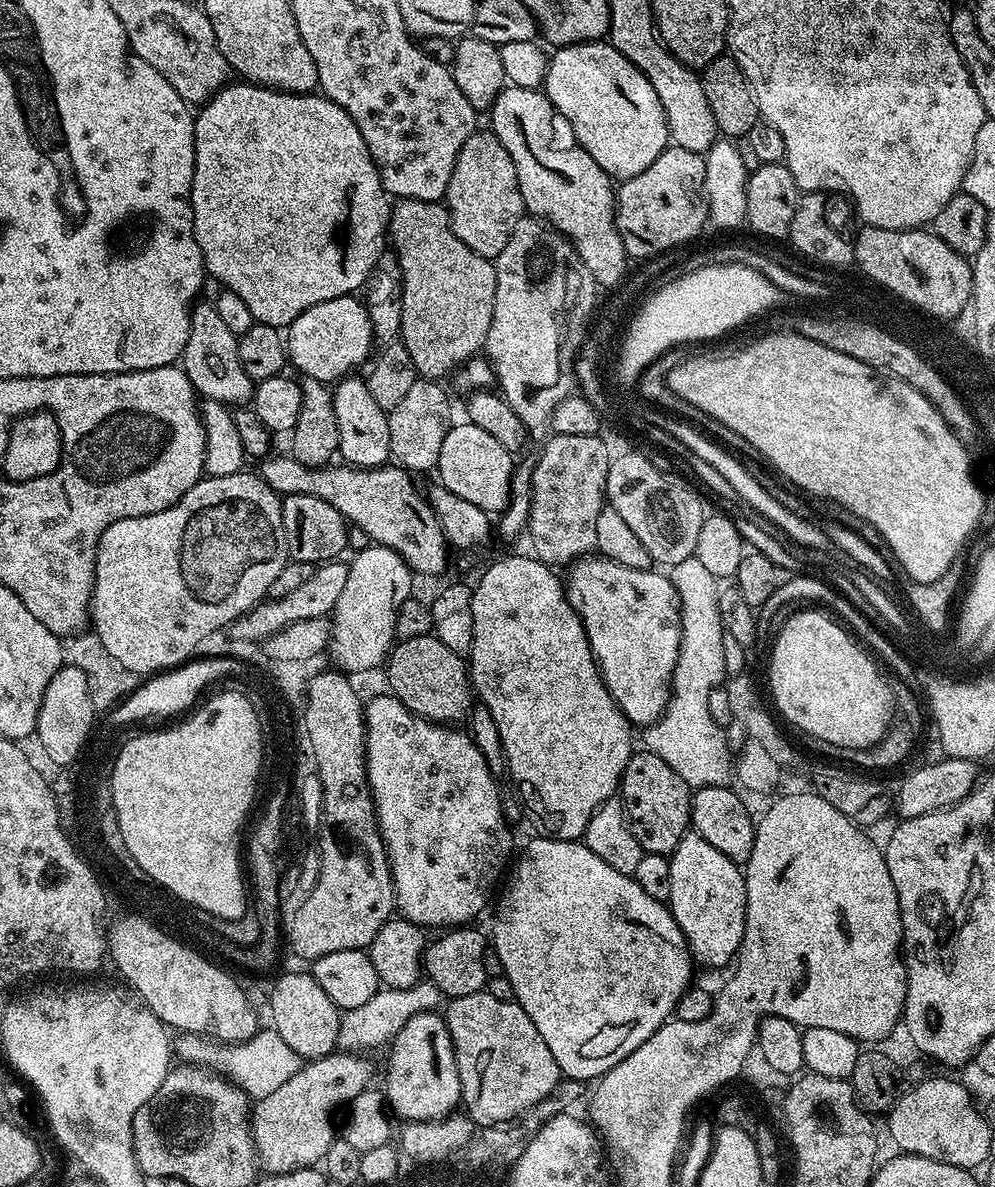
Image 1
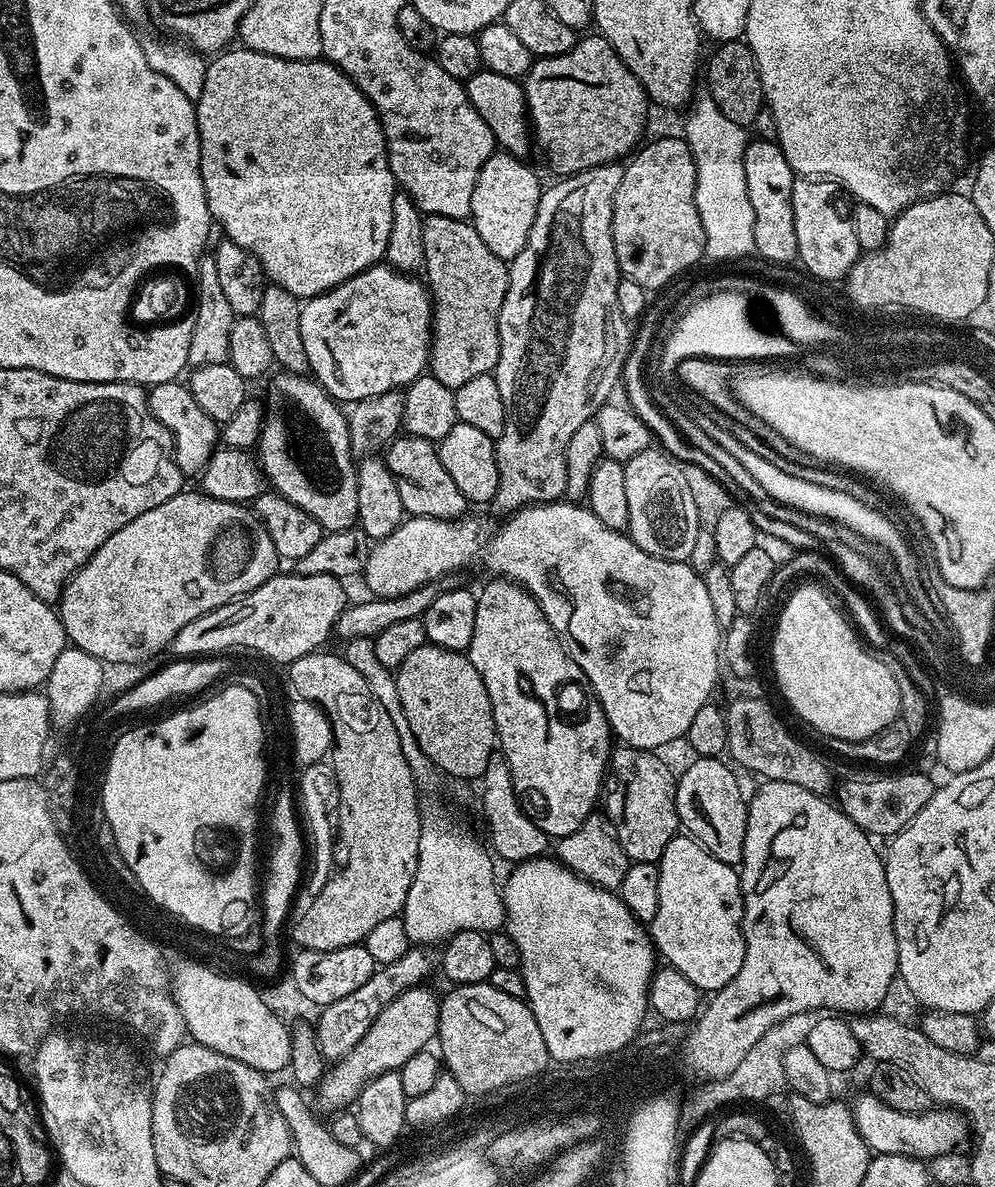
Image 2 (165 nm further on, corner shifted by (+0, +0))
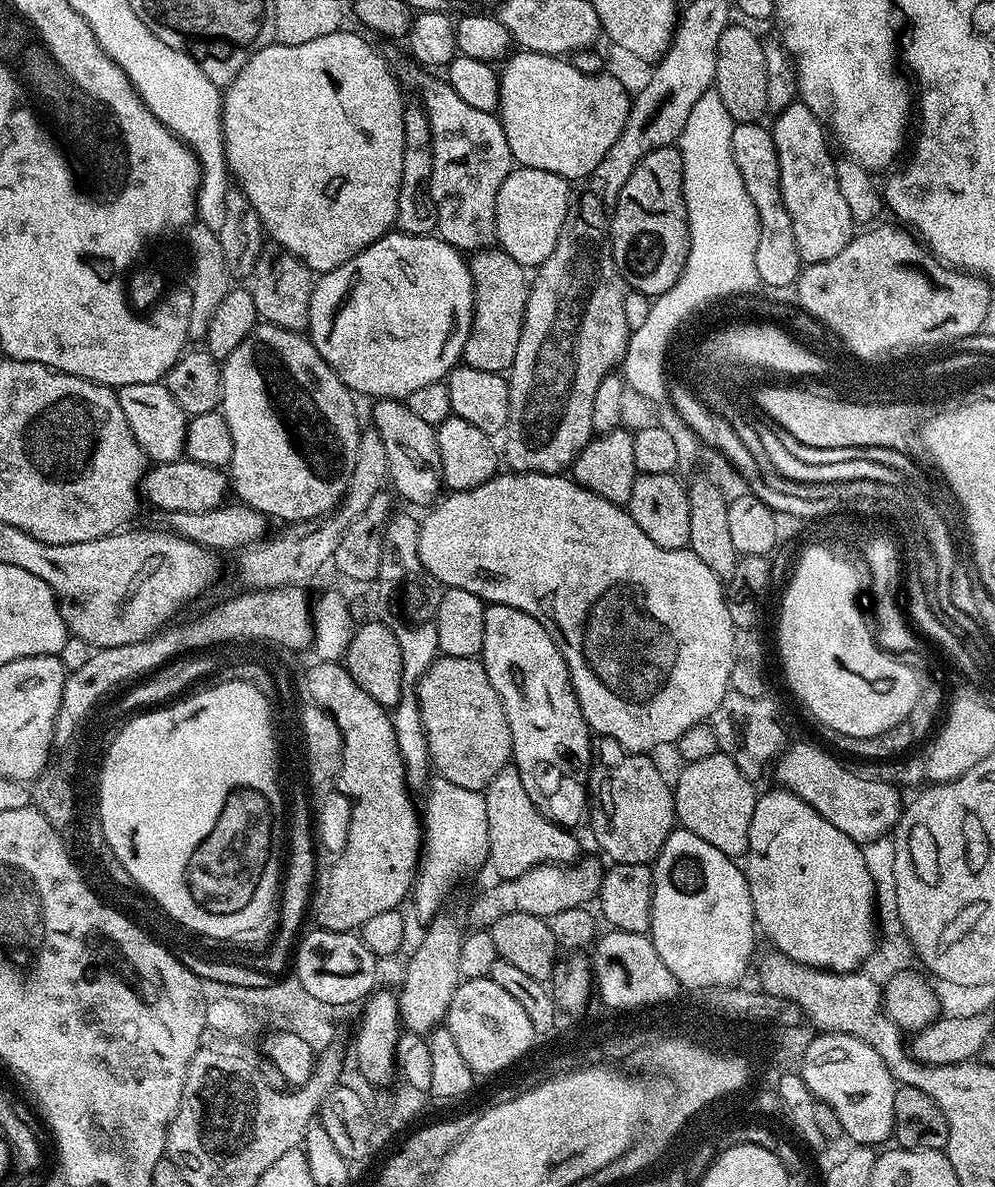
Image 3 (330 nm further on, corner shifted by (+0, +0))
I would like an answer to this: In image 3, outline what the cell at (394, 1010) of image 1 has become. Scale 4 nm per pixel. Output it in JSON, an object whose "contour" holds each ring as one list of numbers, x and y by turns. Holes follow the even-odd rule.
{"contour":[[439,774,427,781,428,806,422,810,422,842,426,849,418,868,418,877,410,894,410,905,423,922,431,921,441,911,448,891,467,868,488,864,488,823,483,792,465,790,446,782]]}

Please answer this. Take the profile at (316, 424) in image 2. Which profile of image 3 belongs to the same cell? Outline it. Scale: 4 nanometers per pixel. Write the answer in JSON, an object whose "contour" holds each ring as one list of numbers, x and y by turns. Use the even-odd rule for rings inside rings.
{"contour":[[257,323,256,328,250,330,246,338,242,338,238,350,234,350,234,354,225,358,220,369,220,407,218,410,226,418,226,426,230,426,230,438,234,441,234,454,230,465,230,488,233,493,236,491,235,499,241,504,258,510,263,516,273,521,295,522,313,520,316,516,327,516,344,497,344,491,354,466,354,454,358,454,362,423,360,424,359,418,356,417,355,402,357,403,353,393,349,392,348,387,340,381,338,374,334,374,332,367,325,362,322,354,318,354,318,350,305,333,282,330,273,324]]}

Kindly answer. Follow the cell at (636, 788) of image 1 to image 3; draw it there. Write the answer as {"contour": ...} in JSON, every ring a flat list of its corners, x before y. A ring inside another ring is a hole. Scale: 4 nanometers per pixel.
{"contour":[[596,736,587,785,590,789,590,820,596,844,618,864,652,864,666,838,677,827,673,785,664,781,651,755,629,752,614,738]]}

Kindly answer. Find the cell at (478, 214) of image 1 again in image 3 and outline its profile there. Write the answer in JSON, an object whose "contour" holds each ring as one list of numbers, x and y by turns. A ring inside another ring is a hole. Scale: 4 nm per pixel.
{"contour":[[513,167,496,194,496,244,526,270,540,267,554,250,570,199,569,181,546,170]]}

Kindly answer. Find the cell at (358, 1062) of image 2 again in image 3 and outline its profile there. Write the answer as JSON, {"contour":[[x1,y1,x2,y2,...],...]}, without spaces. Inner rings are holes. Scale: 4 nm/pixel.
{"contour":[[444,915,432,917,427,925,428,933,413,950,408,960,408,969,404,972,404,981,398,987,400,1022,412,1034,427,1034,445,1023,450,1010,450,998,454,998,454,990,458,990,462,982,458,970,458,954,462,954,466,932,460,929,454,917]]}

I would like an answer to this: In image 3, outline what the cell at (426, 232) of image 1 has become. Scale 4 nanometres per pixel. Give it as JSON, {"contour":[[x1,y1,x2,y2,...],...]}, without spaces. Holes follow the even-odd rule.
{"contour":[[498,246,481,248,479,252,471,253,468,269,472,275,476,301,472,311,472,325,464,346,463,363,469,364,474,370,507,373,514,362,514,353,518,350,518,338,522,332,521,323,524,321,524,310,530,287,529,273,518,262,514,262,514,258,510,258,510,254,506,254]]}

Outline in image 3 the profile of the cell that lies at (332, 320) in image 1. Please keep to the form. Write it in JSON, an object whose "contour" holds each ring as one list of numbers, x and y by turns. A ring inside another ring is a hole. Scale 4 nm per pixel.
{"contour":[[392,230,387,236,378,238,370,246,366,246,366,250,362,250,357,256,350,258,350,262,323,273,313,283,307,335,310,337,312,345,318,350,318,354,322,354,322,358,332,367,334,374,338,374,338,378,348,387,349,392,357,397,372,396,371,398,376,400,407,401,408,396,414,394,414,390,422,390,422,386,441,383,448,373,461,363,466,338,472,325,475,301,476,295,472,285,472,275,468,269,468,260,462,255,460,249,450,246,436,234,411,236,399,230]]}

